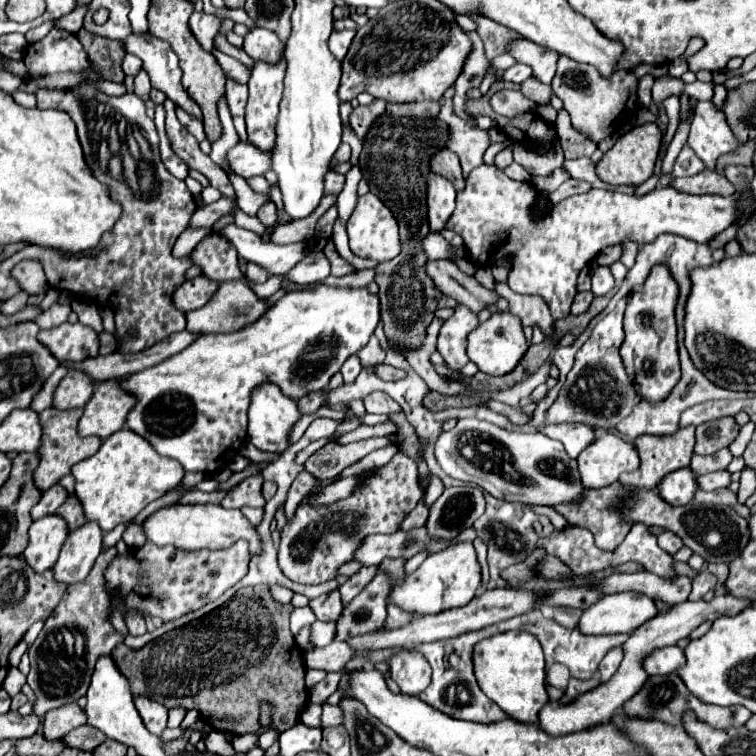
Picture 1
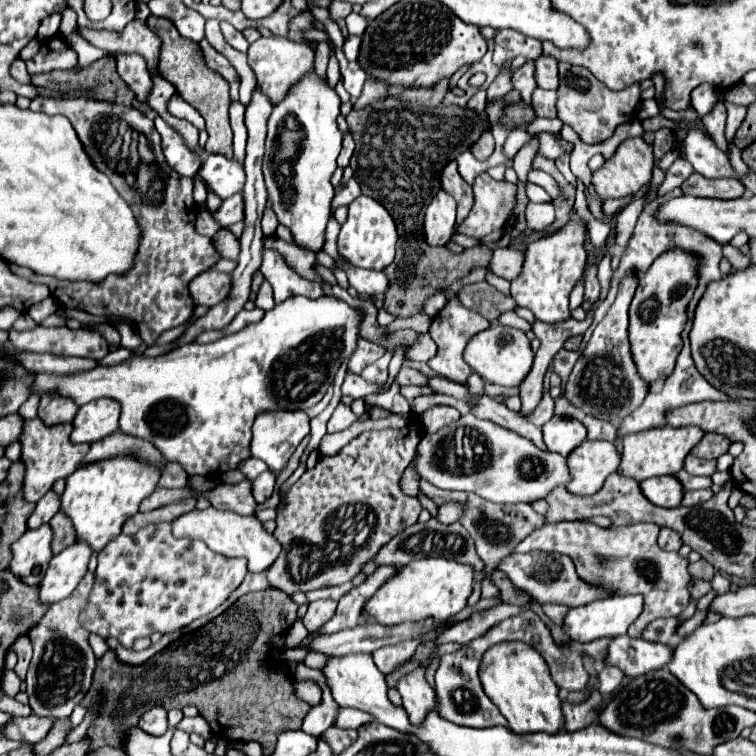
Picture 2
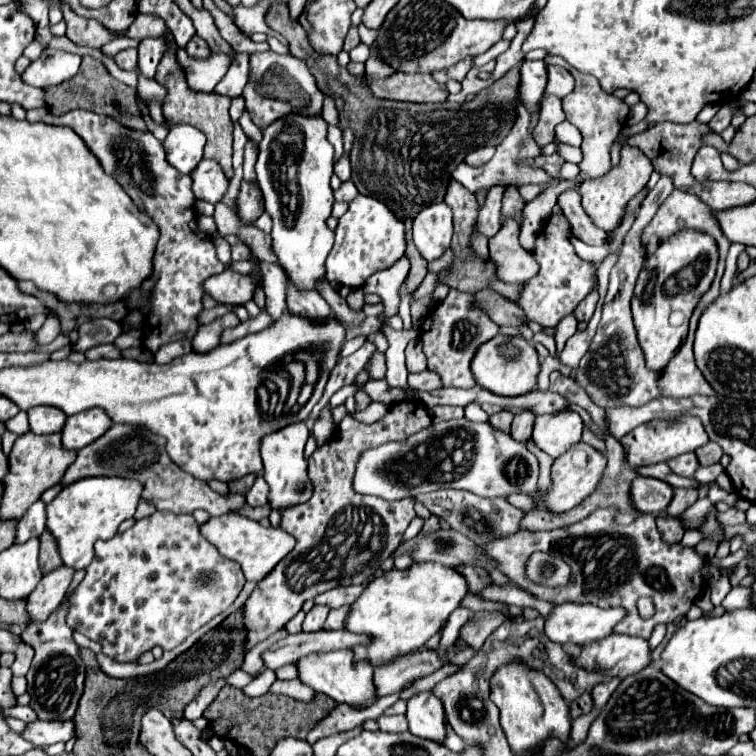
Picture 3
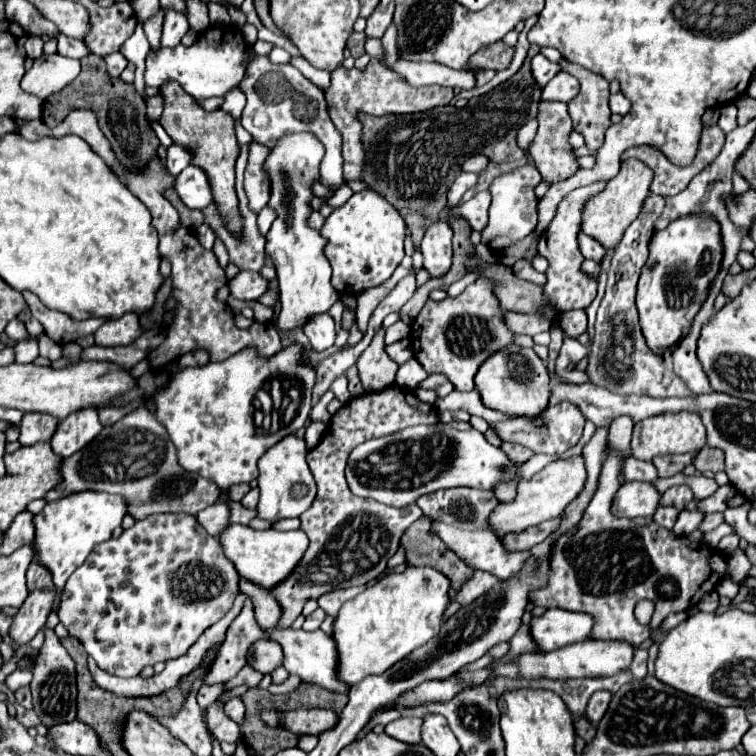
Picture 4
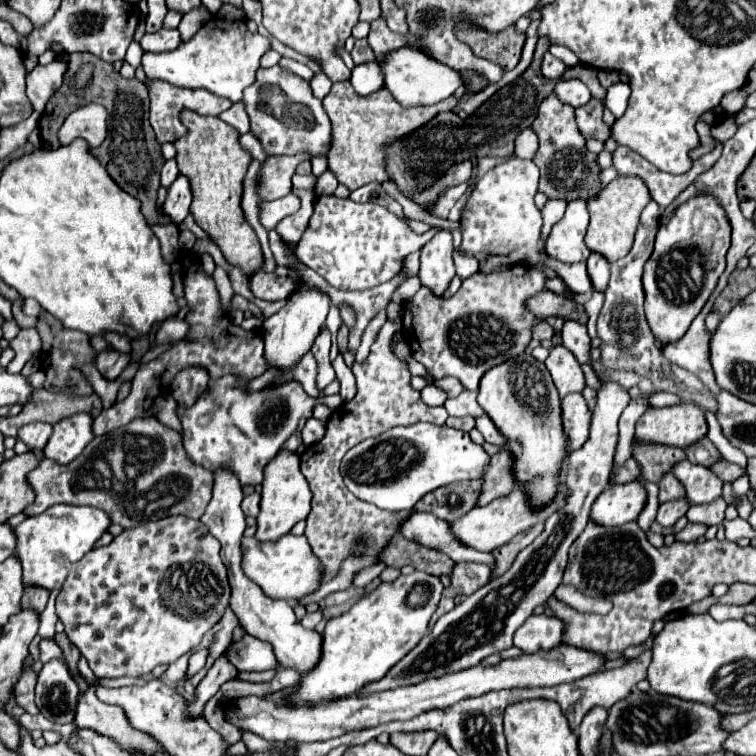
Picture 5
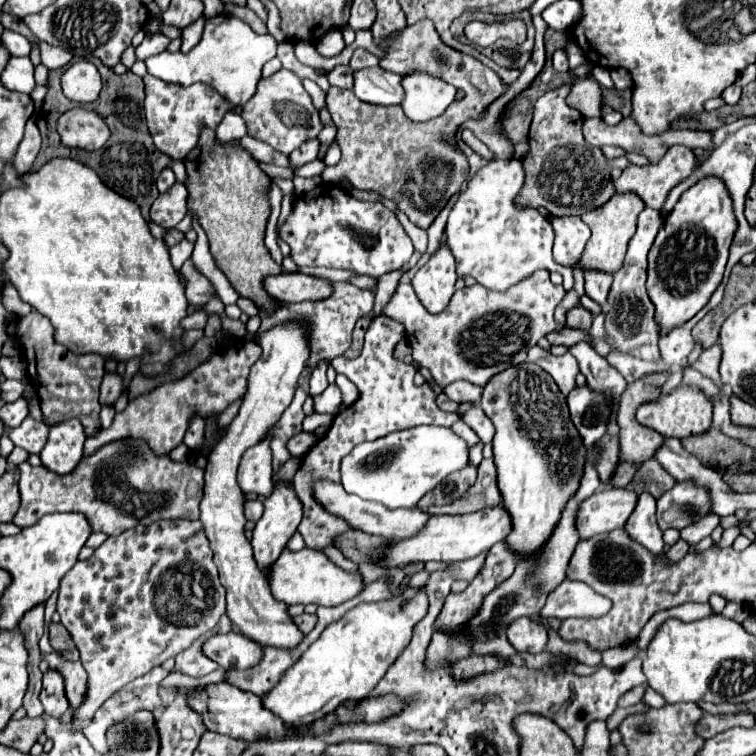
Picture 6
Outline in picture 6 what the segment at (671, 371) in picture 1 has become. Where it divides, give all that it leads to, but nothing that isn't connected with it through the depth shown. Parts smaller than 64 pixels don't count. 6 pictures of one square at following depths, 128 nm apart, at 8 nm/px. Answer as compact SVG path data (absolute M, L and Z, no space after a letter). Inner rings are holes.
M700 178L680 196L648 254L646 288L656 306L656 322L662 330L672 330L688 322L708 304L722 280L736 228L732 198L720 178Z

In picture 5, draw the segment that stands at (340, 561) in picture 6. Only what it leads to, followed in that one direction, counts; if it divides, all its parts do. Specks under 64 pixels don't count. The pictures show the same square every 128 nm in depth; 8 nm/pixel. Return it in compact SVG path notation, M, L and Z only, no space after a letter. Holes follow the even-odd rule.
M380 562L375 566L360 570L353 580L353 585L356 587L365 587L372 580L379 577L386 567L386 564Z

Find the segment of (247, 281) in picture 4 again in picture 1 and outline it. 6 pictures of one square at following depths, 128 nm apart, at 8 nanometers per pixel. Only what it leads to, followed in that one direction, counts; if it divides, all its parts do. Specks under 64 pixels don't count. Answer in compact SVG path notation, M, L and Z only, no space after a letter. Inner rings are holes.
M198 276L194 280L186 280L176 292L174 292L174 304L182 312L190 312L196 308L202 308L214 294L220 282L208 280L206 276Z

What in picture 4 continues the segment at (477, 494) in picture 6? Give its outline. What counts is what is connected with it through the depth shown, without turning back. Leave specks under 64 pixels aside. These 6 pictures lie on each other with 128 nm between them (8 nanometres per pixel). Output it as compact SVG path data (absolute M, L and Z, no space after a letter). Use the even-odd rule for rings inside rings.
M502 444L500 448L508 456L508 460L512 460L512 464L516 464L516 466L524 464L534 454L532 450L524 448L524 446L518 446L518 444ZM508 480L508 482L504 482L504 484L496 484L496 488L492 490L494 492L494 496L498 498L498 502L508 502L508 500L512 500L514 496L516 496L516 480Z

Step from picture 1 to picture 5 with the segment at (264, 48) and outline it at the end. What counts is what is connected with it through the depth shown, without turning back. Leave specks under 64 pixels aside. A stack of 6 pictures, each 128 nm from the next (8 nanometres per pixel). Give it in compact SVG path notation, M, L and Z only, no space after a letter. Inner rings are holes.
M282 66L260 68L256 82L244 90L244 106L250 116L252 134L264 144L268 154L308 152L320 156L330 150L330 120L322 102L312 96L310 84ZM324 172L324 174L322 174L322 180L316 182L316 190L314 190L314 192L316 192L316 196L334 194L336 186L338 186L338 180L334 178L334 174L332 174L332 172Z

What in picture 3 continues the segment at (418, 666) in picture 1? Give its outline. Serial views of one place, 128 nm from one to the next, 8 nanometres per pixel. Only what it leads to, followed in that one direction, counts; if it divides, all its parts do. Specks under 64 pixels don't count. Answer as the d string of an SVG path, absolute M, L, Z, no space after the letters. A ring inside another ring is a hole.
M422 692L408 700L408 726L414 736L444 744L446 740L446 718L444 708L436 696Z

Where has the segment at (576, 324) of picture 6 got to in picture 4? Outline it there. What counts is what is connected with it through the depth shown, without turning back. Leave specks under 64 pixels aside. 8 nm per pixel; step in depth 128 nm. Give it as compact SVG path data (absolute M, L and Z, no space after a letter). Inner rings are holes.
M480 264L480 268L484 268L486 278L496 280L496 284L498 284L496 298L510 312L536 314L536 312L540 312L540 308L544 308L544 310L548 308L548 304L544 304L542 286L536 286L536 284L532 284L528 280L516 278L512 274L512 270L504 268L504 266L486 268L486 264Z

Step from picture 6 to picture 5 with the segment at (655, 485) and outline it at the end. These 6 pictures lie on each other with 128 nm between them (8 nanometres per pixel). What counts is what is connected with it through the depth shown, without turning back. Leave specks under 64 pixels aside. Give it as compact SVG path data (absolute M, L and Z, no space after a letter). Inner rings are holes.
M666 472L666 474L660 478L658 488L660 488L660 494L658 494L658 500L660 500L660 502L666 502L666 500L674 500L674 498L686 496L684 486L672 476L672 472Z

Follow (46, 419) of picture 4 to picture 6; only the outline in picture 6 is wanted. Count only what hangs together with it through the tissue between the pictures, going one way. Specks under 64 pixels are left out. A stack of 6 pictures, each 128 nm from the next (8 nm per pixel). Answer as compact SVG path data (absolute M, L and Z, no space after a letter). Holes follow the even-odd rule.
M28 416L18 428L12 428L8 436L14 442L14 446L24 448L30 454L40 454L40 450L48 440L48 430L50 428L46 424Z

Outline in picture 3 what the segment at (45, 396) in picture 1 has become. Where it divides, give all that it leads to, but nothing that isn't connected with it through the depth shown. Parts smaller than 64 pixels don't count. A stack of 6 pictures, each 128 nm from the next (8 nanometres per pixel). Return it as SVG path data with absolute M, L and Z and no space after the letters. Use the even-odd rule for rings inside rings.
M18 414L18 416L10 418L10 420L4 422L4 424L6 424L6 430L8 430L8 432L14 432L14 434L18 434L18 436L22 436L22 434L28 432L28 418L26 418L26 414Z

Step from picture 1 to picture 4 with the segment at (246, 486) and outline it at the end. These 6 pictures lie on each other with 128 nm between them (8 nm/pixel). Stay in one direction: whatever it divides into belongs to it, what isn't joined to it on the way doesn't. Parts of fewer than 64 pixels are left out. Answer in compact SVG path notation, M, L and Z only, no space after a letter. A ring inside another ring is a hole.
M144 406L132 410L114 426L104 428L88 448L76 452L60 464L62 480L44 496L46 502L60 500L76 492L108 492L124 496L128 514L144 520L162 512L184 512L196 516L200 510L216 502L216 484L194 472L184 470L176 460L176 446L168 438L166 428Z

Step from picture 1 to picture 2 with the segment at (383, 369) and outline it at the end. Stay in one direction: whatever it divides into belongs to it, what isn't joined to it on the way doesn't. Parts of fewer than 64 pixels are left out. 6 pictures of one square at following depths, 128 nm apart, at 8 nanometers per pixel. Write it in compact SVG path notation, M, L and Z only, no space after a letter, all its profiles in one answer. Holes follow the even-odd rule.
M402 366L402 370L400 370L400 374L398 374L396 382L398 382L400 386L404 386L404 384L416 384L416 386L426 386L426 384L428 384L428 376L424 376L422 372L418 372L418 370L414 370L414 368Z

